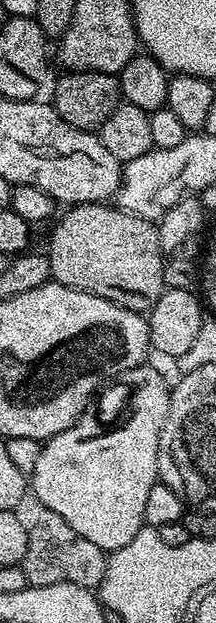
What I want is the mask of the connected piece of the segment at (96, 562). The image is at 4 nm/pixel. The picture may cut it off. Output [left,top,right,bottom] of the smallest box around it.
[21,509,106,591]

